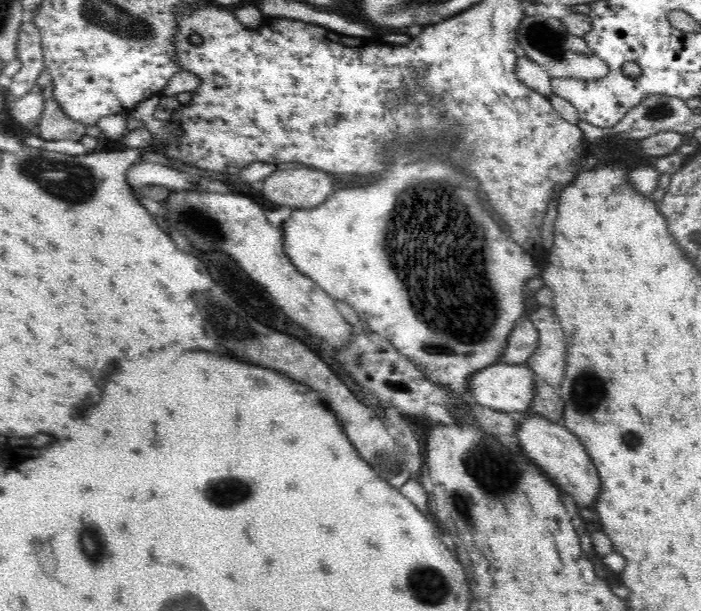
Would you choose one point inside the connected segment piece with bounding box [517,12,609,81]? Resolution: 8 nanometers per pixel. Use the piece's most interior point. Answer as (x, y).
(562, 54)

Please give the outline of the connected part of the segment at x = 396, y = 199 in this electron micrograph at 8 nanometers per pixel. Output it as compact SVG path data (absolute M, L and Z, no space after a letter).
M424 132L423 140L428 140L428 148L424 151L406 150L406 148L395 148L388 146L387 167L381 172L381 175L372 176L374 182L370 182L368 186L356 186L356 188L342 188L338 192L334 192L332 196L328 196L328 200L320 206L308 208L308 210L294 210L290 220L284 220L283 224L283 247L292 264L304 276L311 278L324 292L327 292L334 300L347 302L359 315L359 318L368 322L368 330L372 330L374 334L387 338L394 348L400 354L407 356L420 370L424 371L428 380L447 386L447 390L451 392L451 396L455 398L457 408L462 406L470 406L464 400L464 396L468 394L468 380L472 374L476 374L478 370L499 362L502 352L507 344L508 335L512 332L514 324L518 318L524 316L526 312L526 282L530 278L538 278L540 276L540 266L538 262L524 250L520 248L506 232L500 230L500 226L492 220L492 216L484 210L478 194L480 194L480 186L476 178L470 178L466 174L462 174L458 168L454 168L450 162L440 160L440 152L432 148L436 146L432 138L432 133Z

